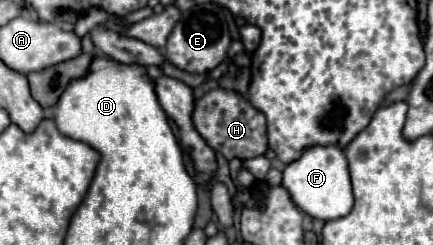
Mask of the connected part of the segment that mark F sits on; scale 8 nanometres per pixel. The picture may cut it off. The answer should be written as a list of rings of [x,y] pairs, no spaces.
[[[312,146],[304,150],[302,158],[288,164],[284,168],[282,186],[290,192],[294,204],[318,220],[336,220],[350,212],[352,200],[352,186],[350,186],[350,172],[346,166],[344,150],[338,146]]]

